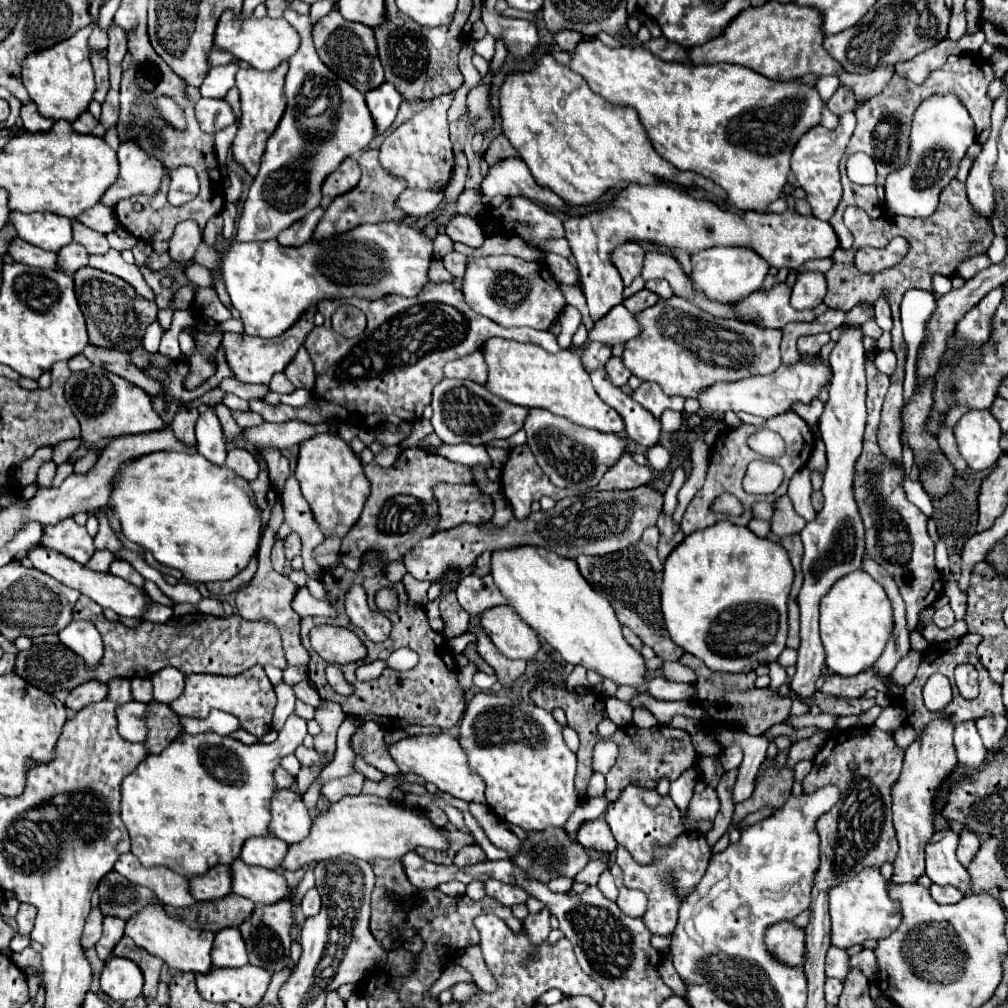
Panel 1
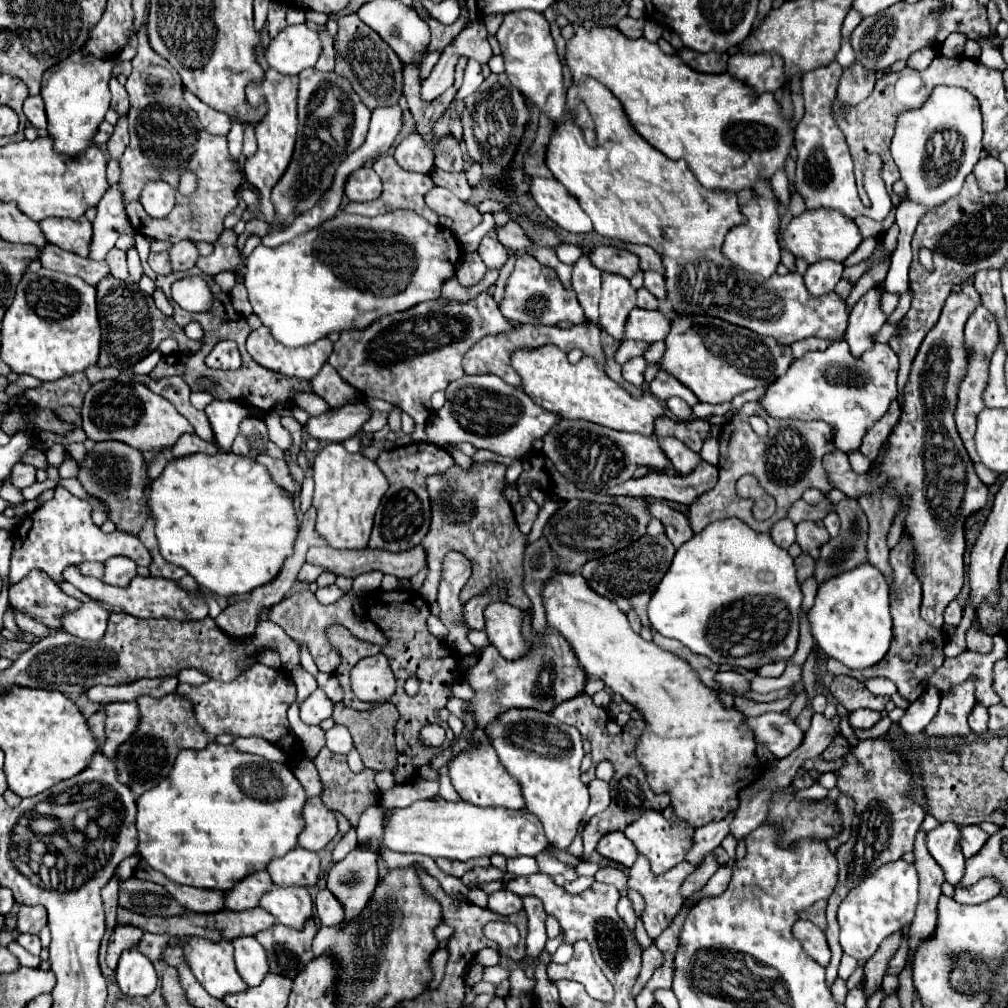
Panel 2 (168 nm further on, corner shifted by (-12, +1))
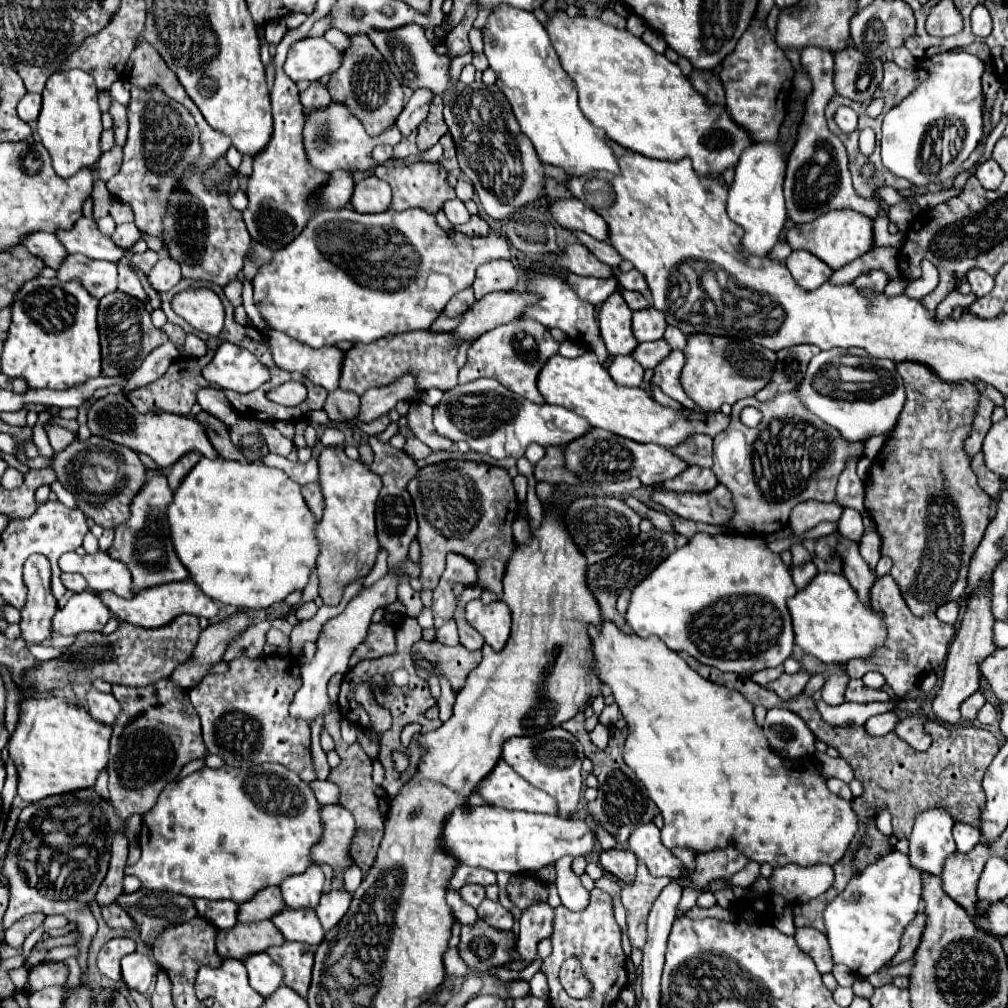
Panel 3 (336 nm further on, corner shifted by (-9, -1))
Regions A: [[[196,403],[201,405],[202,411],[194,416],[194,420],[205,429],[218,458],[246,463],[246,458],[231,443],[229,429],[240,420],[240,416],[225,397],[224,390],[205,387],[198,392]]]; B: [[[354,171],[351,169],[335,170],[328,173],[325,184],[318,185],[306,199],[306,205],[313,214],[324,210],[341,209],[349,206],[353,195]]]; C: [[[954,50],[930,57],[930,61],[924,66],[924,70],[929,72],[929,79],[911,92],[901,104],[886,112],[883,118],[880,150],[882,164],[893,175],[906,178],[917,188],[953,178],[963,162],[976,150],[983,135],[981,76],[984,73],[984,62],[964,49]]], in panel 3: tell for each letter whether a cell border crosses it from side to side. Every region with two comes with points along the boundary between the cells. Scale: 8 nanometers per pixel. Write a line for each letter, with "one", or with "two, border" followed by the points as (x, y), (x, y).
A: two, border (202, 411), (207, 411), (216, 417), (228, 429)
B: one
C: one

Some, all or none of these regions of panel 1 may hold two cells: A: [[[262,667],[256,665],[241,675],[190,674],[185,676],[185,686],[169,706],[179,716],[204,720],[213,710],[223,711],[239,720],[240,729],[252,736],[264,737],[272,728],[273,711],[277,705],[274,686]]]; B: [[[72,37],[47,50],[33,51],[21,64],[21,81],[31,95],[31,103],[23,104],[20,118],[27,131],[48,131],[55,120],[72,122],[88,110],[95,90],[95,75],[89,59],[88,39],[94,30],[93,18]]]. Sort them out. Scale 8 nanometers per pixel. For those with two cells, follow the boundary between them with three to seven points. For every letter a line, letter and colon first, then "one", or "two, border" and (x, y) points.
A: one
B: two, border (31, 102), (44, 117), (51, 117), (54, 120)

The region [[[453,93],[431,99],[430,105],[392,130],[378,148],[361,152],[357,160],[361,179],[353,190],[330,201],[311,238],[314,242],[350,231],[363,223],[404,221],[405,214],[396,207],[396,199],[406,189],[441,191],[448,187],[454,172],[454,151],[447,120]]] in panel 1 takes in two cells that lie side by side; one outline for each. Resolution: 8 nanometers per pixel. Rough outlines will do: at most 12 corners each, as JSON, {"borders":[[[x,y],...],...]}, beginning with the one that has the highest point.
{"borders":[[[453,93],[392,130],[379,162],[407,189],[441,191],[454,172]],[[379,149],[357,157],[361,179],[330,201],[314,242],[363,223],[404,221],[407,189],[385,172]]]}

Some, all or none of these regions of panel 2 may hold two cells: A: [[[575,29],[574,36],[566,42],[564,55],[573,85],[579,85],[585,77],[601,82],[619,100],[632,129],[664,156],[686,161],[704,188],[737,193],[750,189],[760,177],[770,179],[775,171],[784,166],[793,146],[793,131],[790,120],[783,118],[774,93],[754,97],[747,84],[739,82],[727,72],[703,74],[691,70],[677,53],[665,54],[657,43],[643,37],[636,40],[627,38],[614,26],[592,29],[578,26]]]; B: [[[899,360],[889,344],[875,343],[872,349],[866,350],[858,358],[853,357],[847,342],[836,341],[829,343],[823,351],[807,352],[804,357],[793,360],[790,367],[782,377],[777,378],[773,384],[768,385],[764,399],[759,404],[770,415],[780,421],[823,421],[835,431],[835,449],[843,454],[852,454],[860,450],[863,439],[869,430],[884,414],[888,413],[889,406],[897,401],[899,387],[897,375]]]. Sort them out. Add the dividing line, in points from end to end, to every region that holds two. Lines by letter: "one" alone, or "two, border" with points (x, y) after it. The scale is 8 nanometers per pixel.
A: one
B: one

